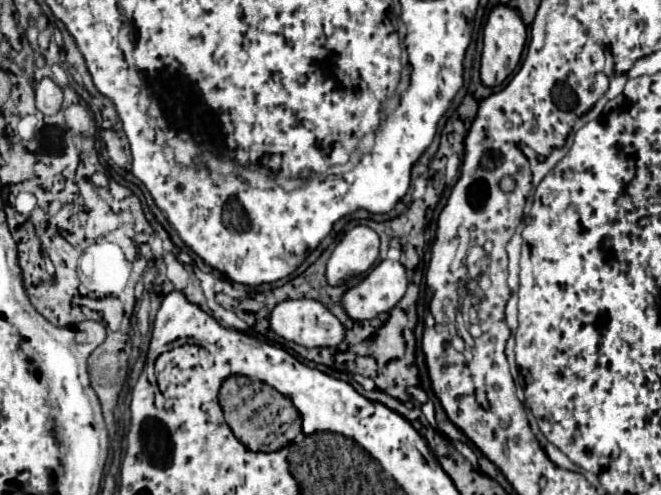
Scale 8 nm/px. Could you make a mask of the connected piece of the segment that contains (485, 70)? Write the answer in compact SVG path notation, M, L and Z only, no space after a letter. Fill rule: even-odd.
M495 5L487 17L483 29L483 53L481 53L481 81L487 87L503 83L517 67L527 39L527 29L519 17L519 11L511 5Z

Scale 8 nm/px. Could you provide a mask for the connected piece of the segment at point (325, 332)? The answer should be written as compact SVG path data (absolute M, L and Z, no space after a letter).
M285 299L277 303L269 313L269 327L279 337L303 347L335 347L345 339L345 327L315 299Z

